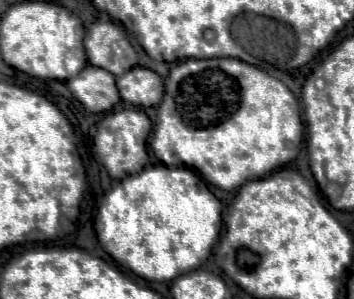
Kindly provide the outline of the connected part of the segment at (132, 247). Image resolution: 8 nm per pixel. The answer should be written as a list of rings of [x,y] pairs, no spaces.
[[[148,165],[138,175],[122,179],[114,189],[106,193],[94,227],[98,243],[116,263],[128,267],[134,275],[146,281],[172,281],[178,275],[198,269],[210,257],[222,229],[220,201],[188,167],[170,169],[166,165]]]

